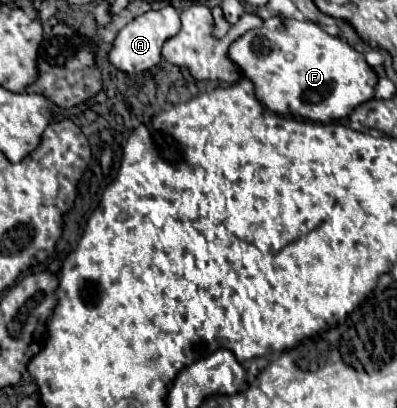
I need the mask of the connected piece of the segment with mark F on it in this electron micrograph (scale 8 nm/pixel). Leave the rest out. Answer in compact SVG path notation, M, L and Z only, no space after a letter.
M273 16L263 20L263 26L249 30L245 36L229 46L229 58L243 70L255 86L259 102L281 116L299 116L313 122L331 122L349 116L359 104L373 98L377 76L365 62L365 56L351 48L345 40L329 36L315 22L301 22L293 18Z

